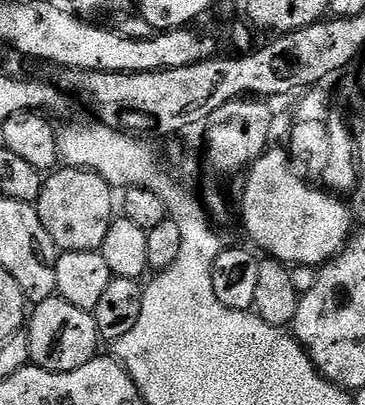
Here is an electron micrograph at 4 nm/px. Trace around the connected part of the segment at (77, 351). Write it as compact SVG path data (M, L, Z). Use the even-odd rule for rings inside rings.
M59 297L47 299L31 308L26 319L26 334L31 366L58 373L82 369L82 365L97 358L96 346L102 343L92 312L77 309L70 305L70 301Z

